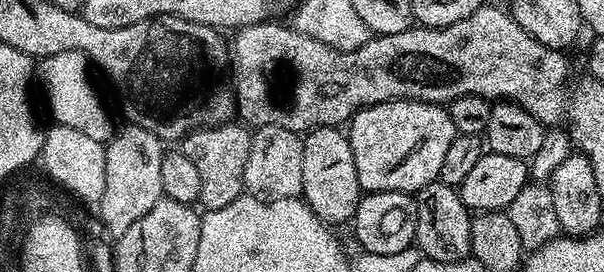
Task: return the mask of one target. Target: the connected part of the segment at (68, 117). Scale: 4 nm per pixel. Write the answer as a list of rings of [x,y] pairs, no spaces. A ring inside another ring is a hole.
[[[64,51],[42,58],[39,63],[39,75],[45,82],[45,95],[49,98],[49,111],[56,122],[63,127],[79,129],[79,133],[87,133],[94,141],[108,144],[115,134],[113,119],[105,108],[103,100],[97,96],[93,88],[93,79],[89,76],[91,64],[82,51]]]

